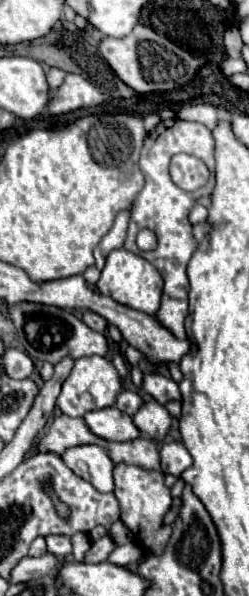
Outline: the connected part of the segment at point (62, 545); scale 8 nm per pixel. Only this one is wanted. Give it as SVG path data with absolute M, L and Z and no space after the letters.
M49 536L47 538L47 548L55 556L67 556L71 554L71 538L69 536Z

